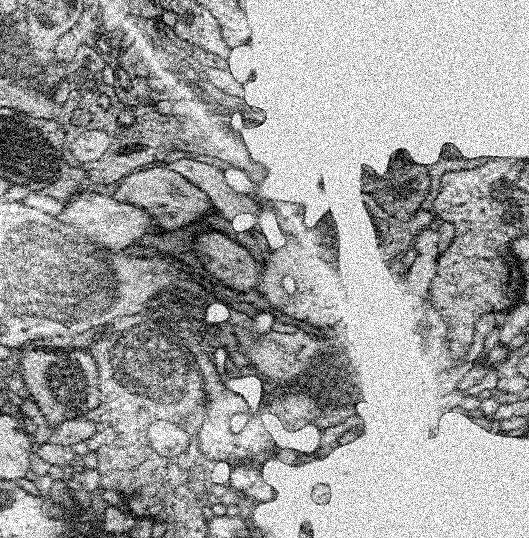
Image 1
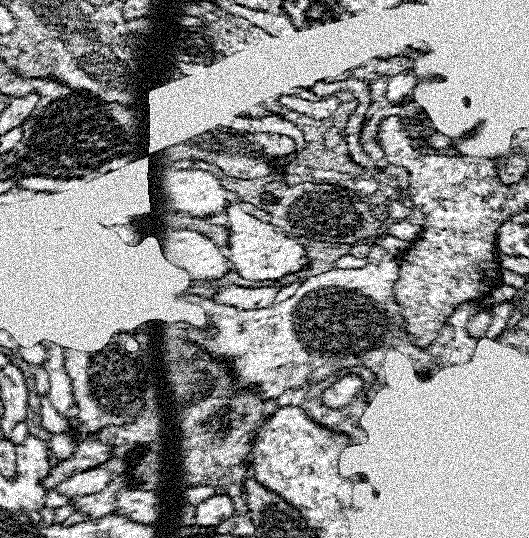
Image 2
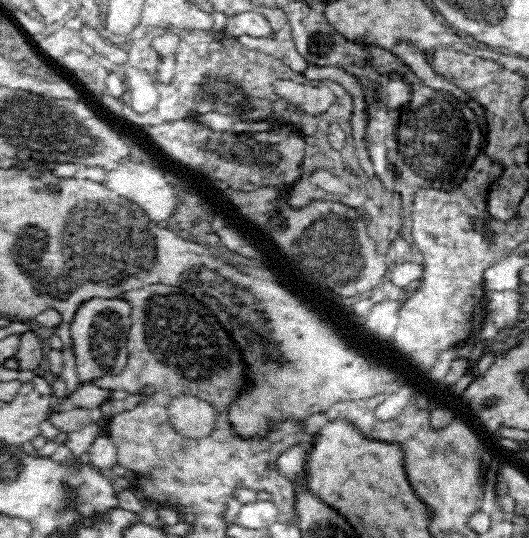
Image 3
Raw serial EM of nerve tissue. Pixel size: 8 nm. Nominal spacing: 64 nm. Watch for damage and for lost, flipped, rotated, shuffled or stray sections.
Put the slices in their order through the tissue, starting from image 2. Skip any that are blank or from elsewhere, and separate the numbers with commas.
2, 3, 1

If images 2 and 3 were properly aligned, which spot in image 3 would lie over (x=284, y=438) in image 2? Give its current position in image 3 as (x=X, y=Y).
(x=335, y=444)

